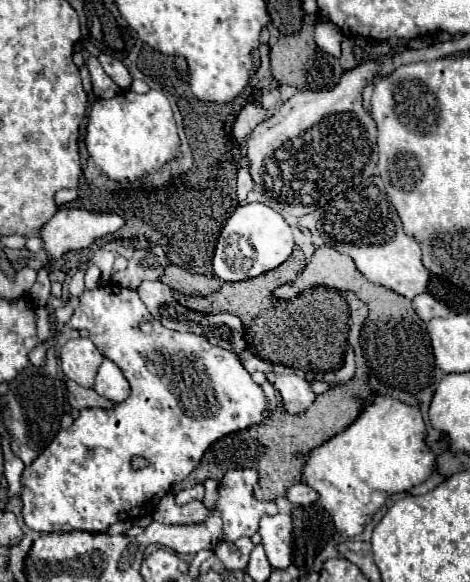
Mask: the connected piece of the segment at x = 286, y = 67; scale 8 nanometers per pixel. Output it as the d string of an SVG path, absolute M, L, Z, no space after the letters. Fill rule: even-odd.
M305 16L303 28L299 34L281 36L277 40L277 44L271 46L271 74L279 84L289 84L289 86L295 86L299 90L323 90L323 88L335 86L333 56L323 52L315 44L313 30L315 30L315 18Z

